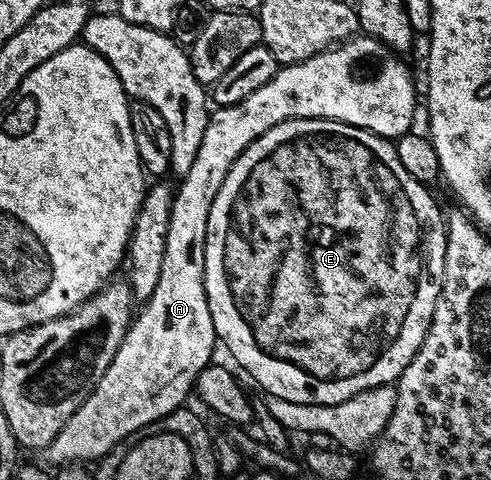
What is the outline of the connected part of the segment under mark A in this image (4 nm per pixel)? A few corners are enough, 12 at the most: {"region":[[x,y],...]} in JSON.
{"region":[[357,36],[214,109],[155,292],[57,433],[89,464],[160,423],[214,361],[211,204],[263,132],[326,118],[396,140],[417,90]]}

